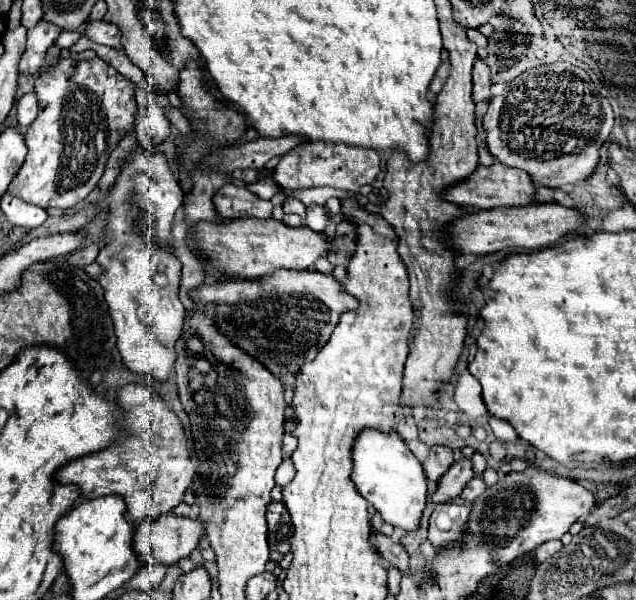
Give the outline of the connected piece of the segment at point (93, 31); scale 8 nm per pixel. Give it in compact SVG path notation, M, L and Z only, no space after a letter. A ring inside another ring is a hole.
M88 21L86 23L86 37L98 45L108 45L120 49L120 29L108 21Z

